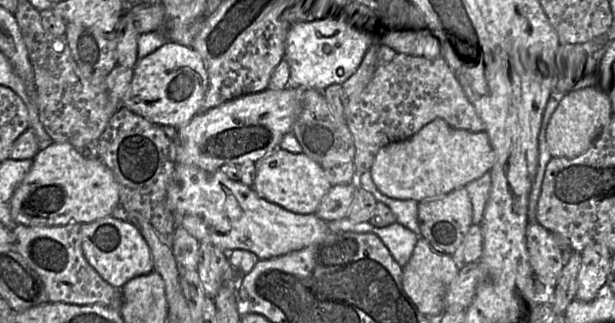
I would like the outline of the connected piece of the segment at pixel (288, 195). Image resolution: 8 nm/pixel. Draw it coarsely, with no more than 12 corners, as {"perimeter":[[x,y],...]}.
{"perimeter":[[278,148],[255,164],[256,194],[315,214],[332,187],[321,165]]}

